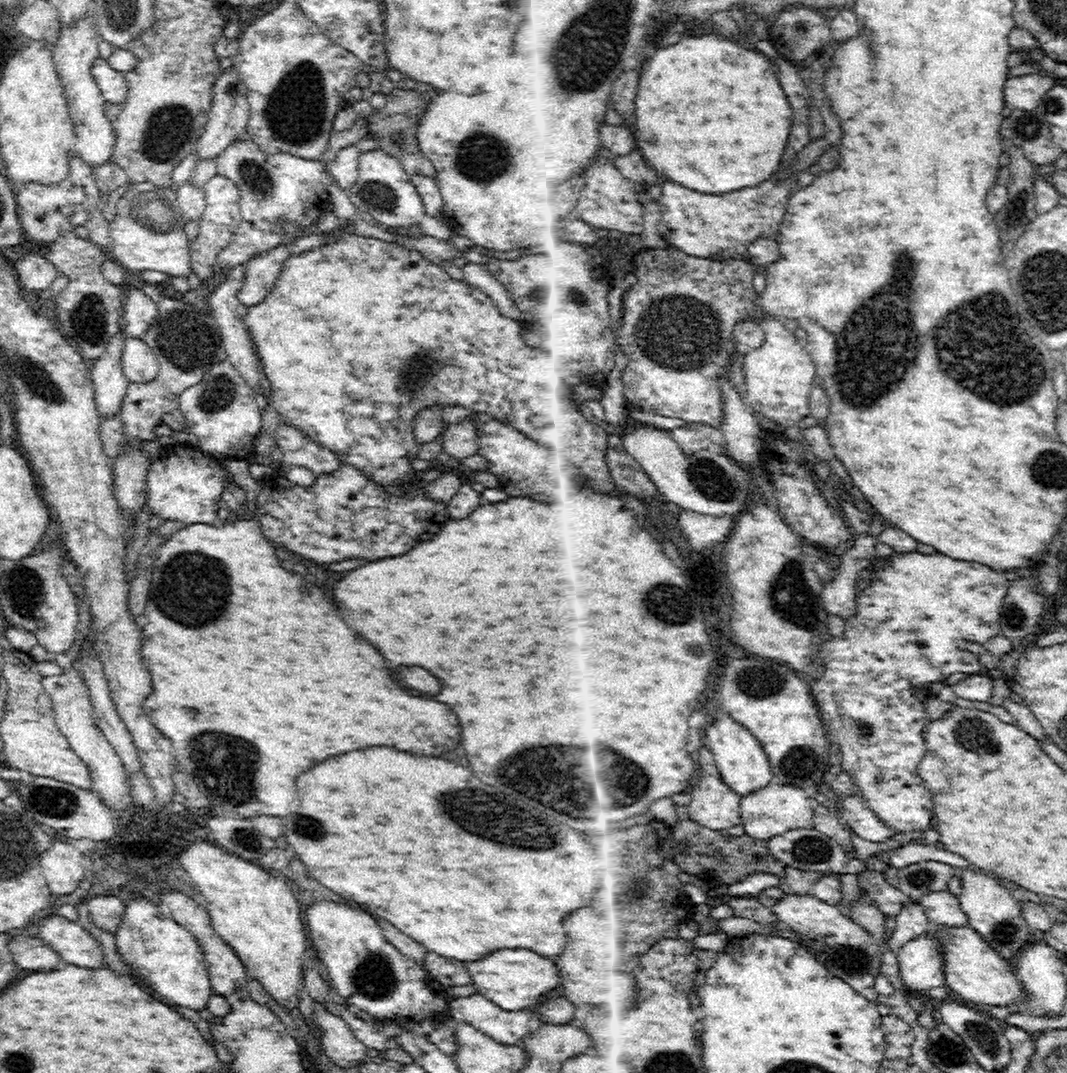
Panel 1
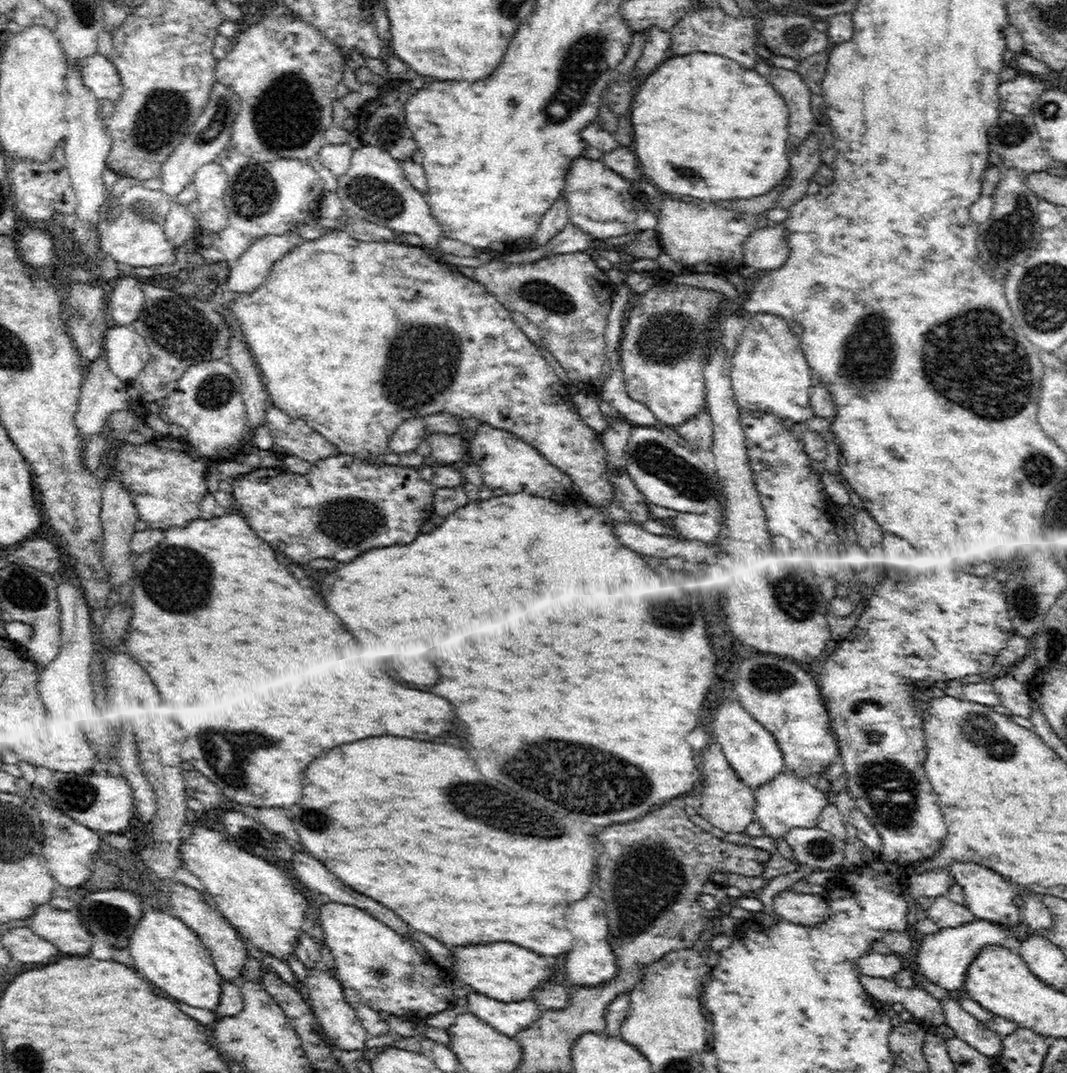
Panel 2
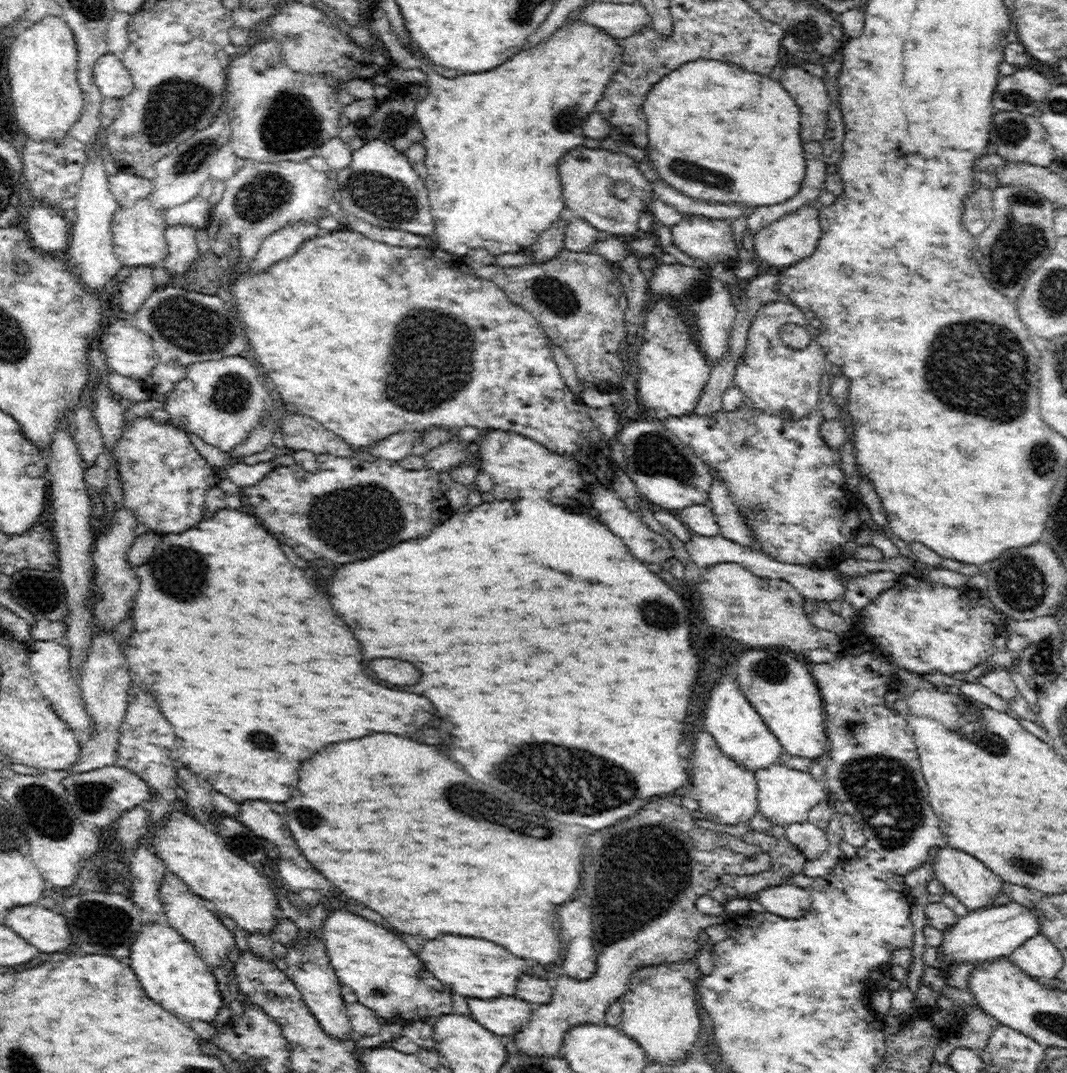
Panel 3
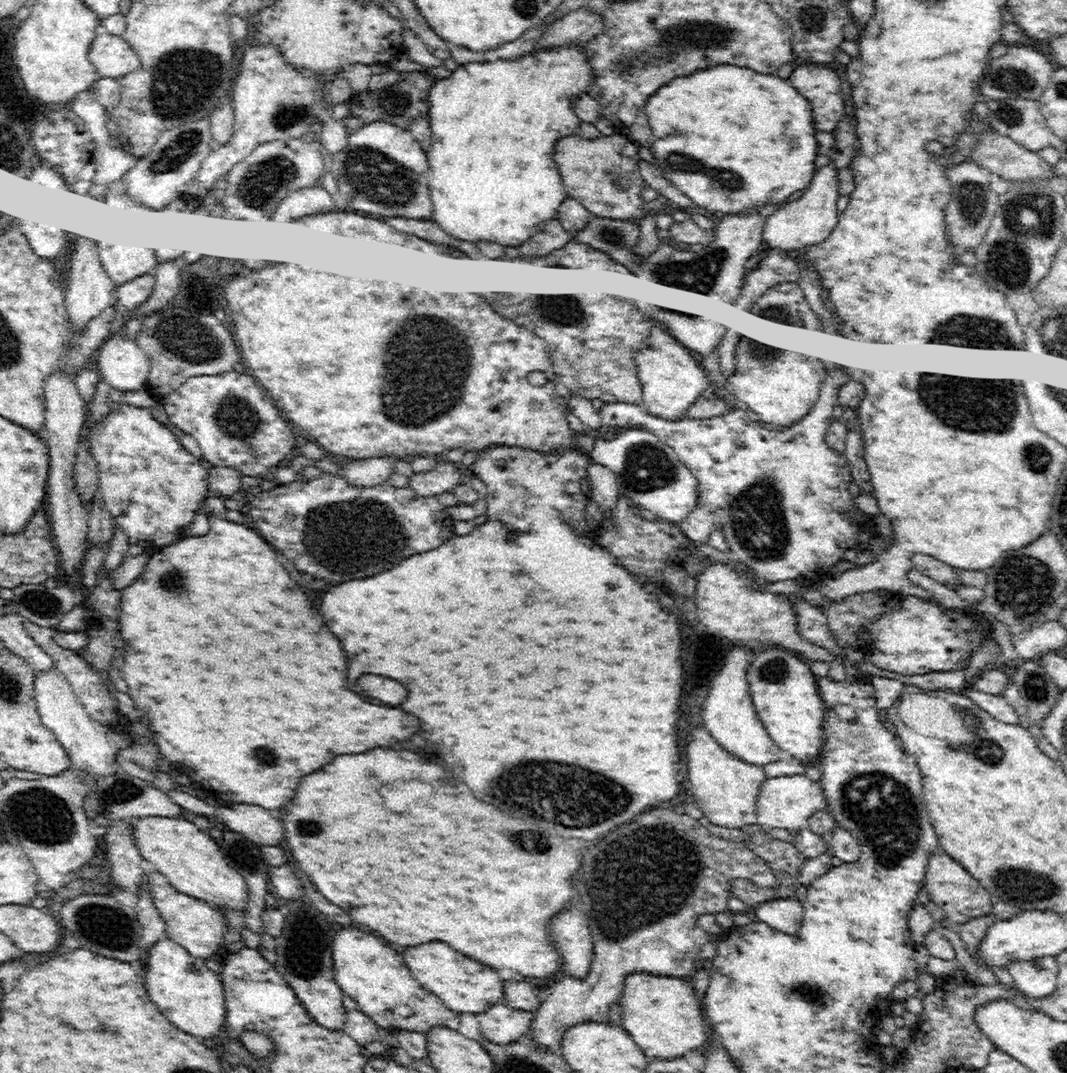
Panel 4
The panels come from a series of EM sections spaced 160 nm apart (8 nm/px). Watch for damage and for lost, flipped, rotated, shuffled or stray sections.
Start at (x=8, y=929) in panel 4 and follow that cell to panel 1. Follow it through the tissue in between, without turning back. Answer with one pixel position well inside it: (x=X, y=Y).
(x=74, y=945)

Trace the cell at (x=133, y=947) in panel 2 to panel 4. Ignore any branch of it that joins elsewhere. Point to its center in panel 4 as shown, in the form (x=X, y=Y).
(x=192, y=998)

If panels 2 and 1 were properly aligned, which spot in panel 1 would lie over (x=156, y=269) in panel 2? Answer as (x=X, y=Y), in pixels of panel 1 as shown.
(x=163, y=274)

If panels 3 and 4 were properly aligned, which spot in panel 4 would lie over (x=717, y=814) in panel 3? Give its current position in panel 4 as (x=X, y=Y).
(x=715, y=827)

